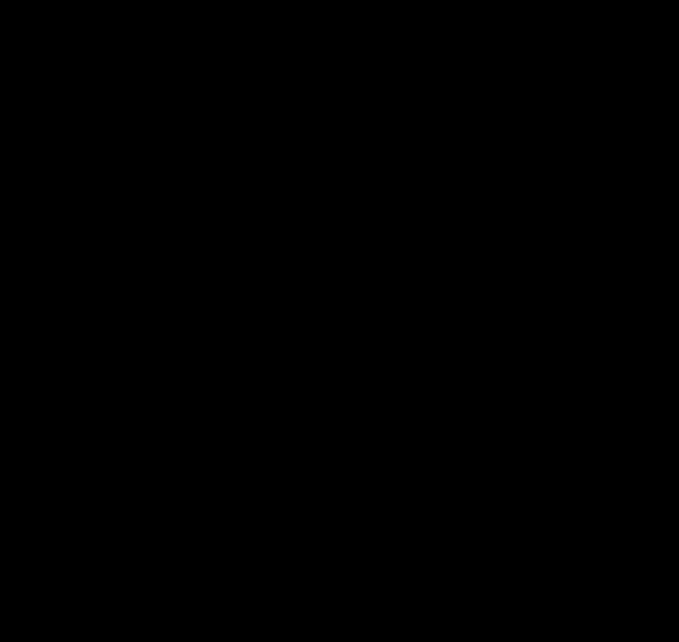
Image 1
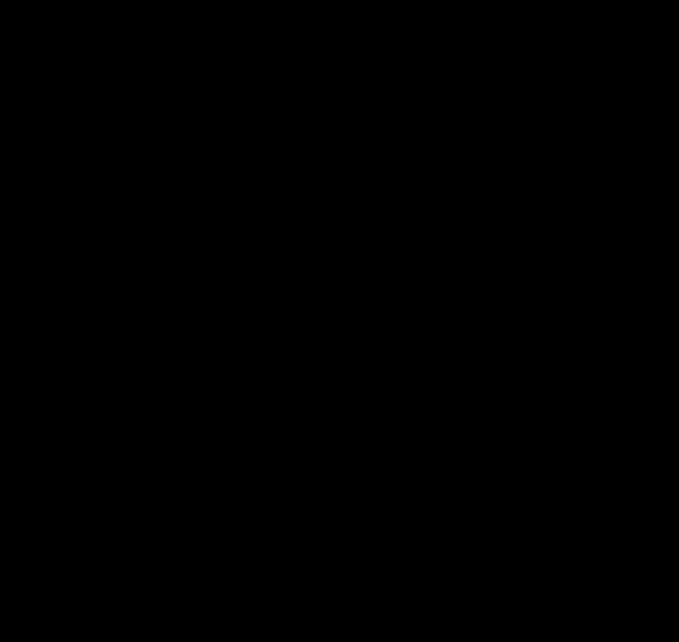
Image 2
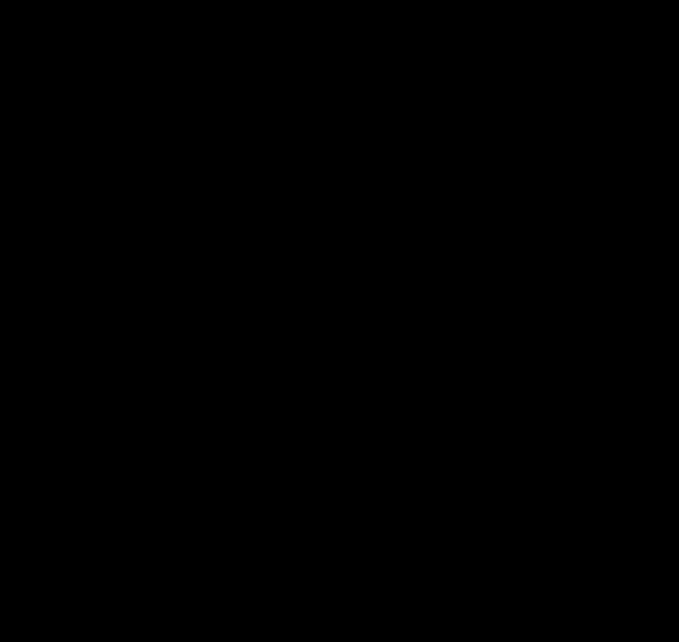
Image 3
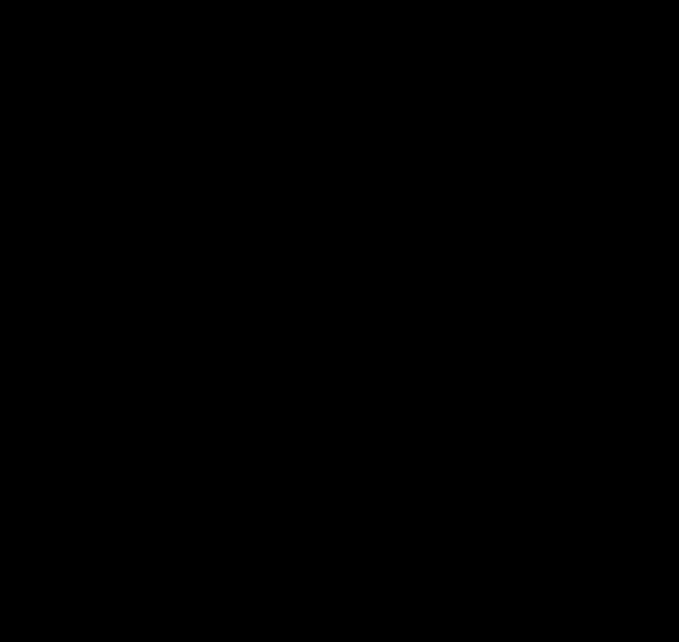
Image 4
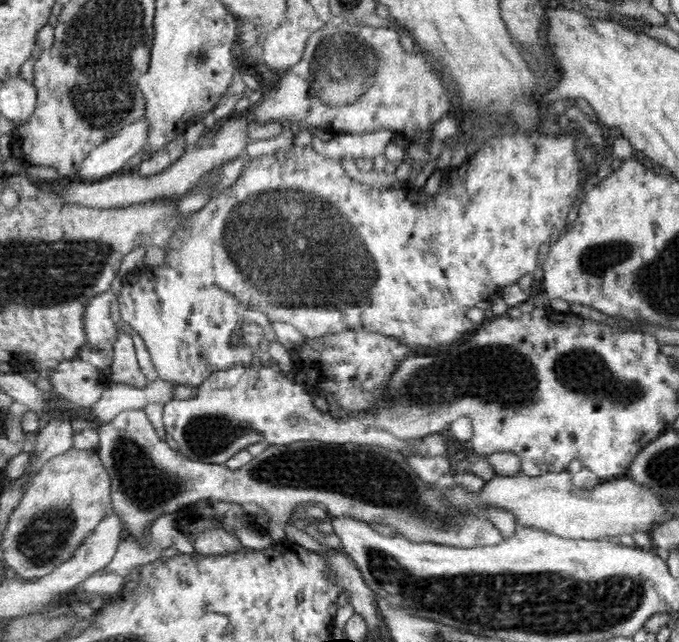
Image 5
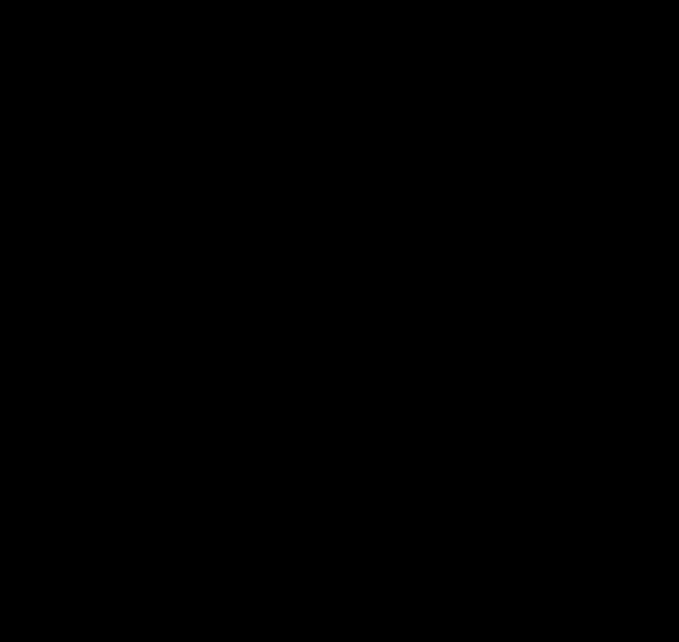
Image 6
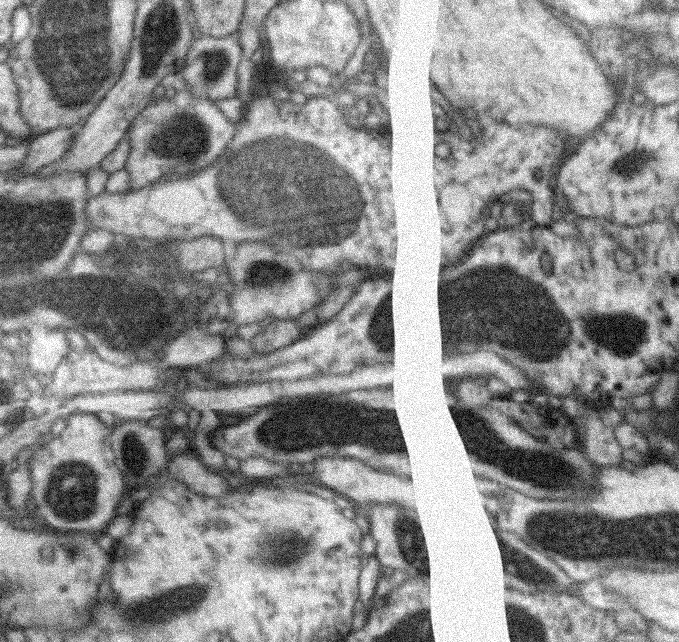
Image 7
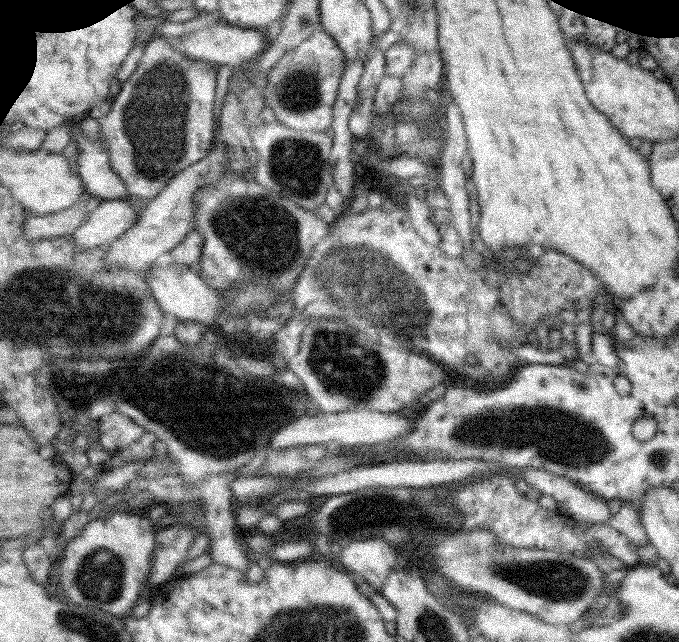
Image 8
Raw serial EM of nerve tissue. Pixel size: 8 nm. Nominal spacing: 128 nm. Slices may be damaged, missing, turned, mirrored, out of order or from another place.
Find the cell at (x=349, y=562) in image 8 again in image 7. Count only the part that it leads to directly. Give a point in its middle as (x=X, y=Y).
(x=656, y=518)

